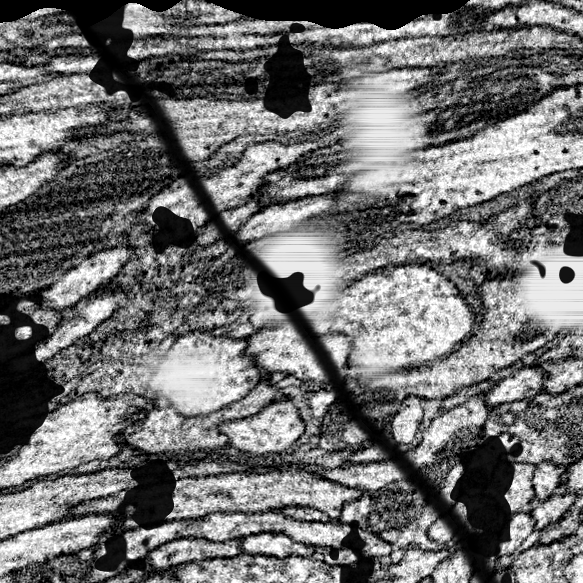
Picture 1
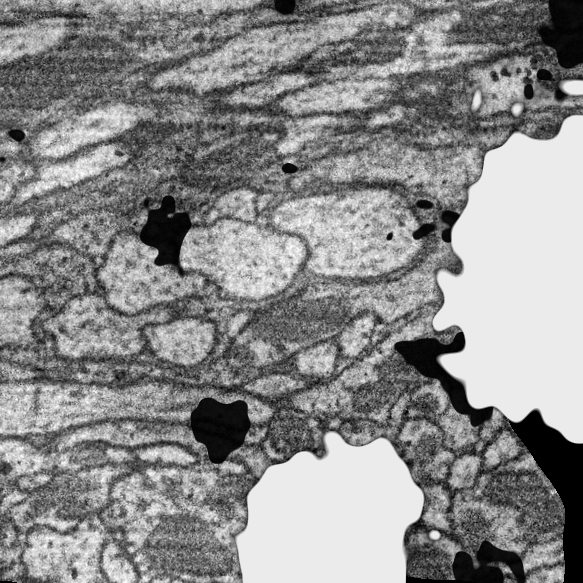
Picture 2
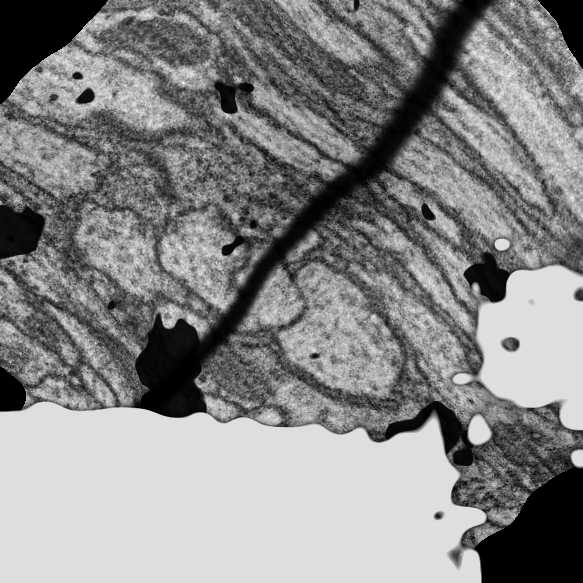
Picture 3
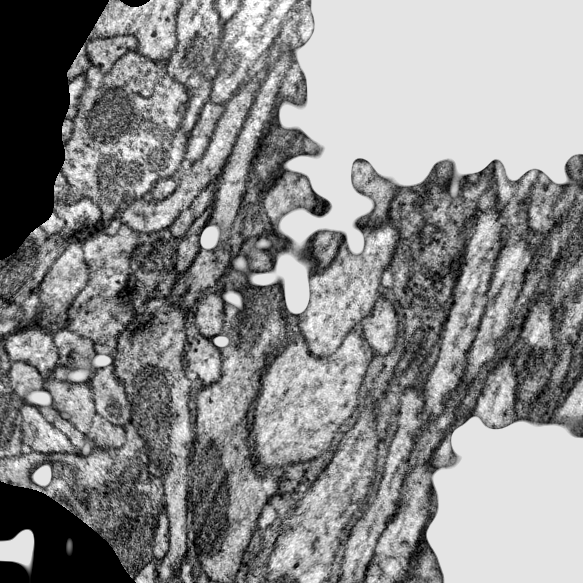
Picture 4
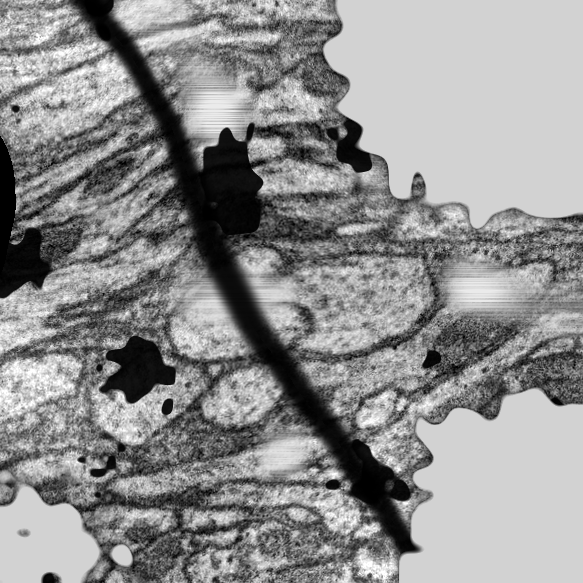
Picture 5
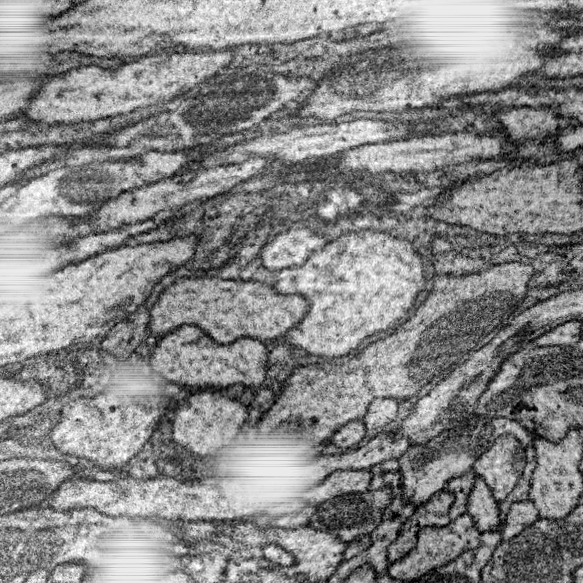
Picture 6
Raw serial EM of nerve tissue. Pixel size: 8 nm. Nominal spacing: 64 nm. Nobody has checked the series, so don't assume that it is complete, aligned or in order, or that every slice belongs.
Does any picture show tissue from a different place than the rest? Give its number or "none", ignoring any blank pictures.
none

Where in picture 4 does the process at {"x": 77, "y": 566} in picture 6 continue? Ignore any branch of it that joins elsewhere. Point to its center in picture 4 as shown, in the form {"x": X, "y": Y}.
{"x": 226, "y": 2}

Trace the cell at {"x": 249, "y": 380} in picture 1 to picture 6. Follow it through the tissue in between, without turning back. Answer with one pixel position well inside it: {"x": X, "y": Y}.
{"x": 189, "y": 355}

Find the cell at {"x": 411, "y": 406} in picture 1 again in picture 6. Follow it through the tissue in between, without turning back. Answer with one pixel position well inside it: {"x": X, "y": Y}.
{"x": 383, "y": 411}

